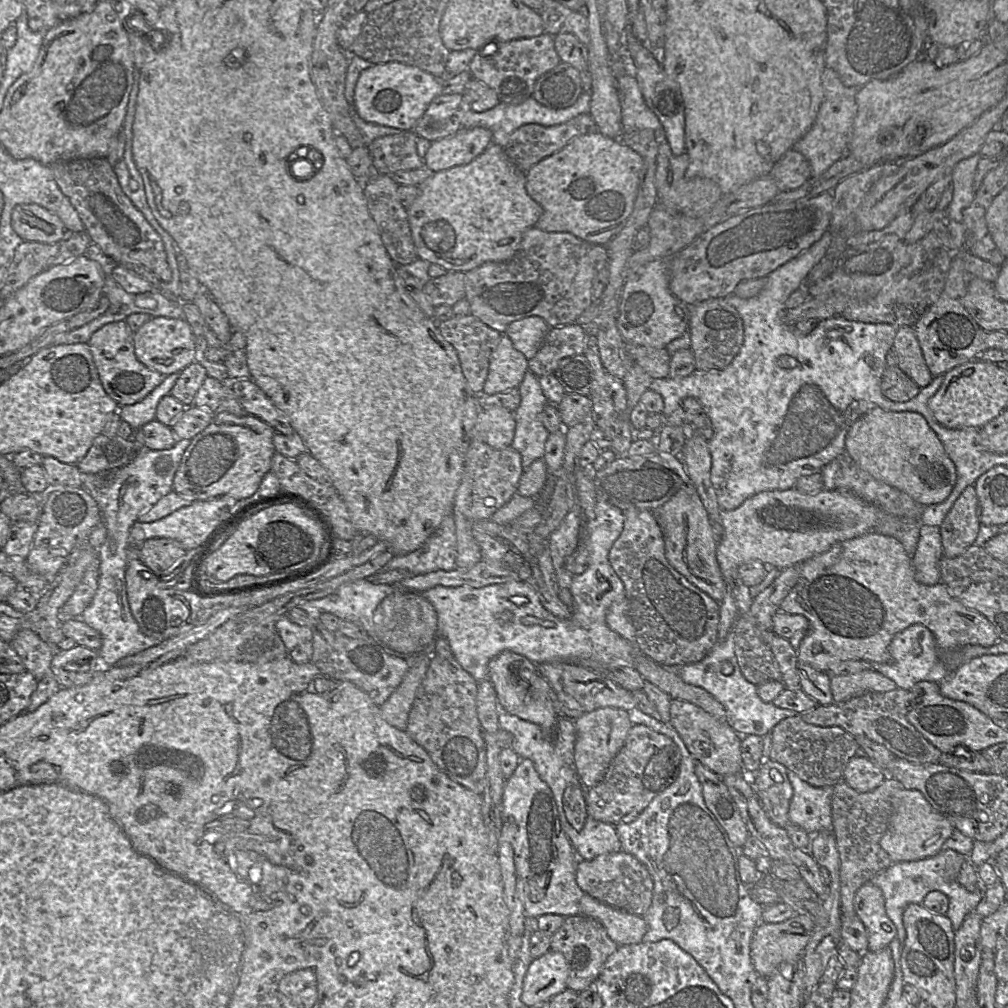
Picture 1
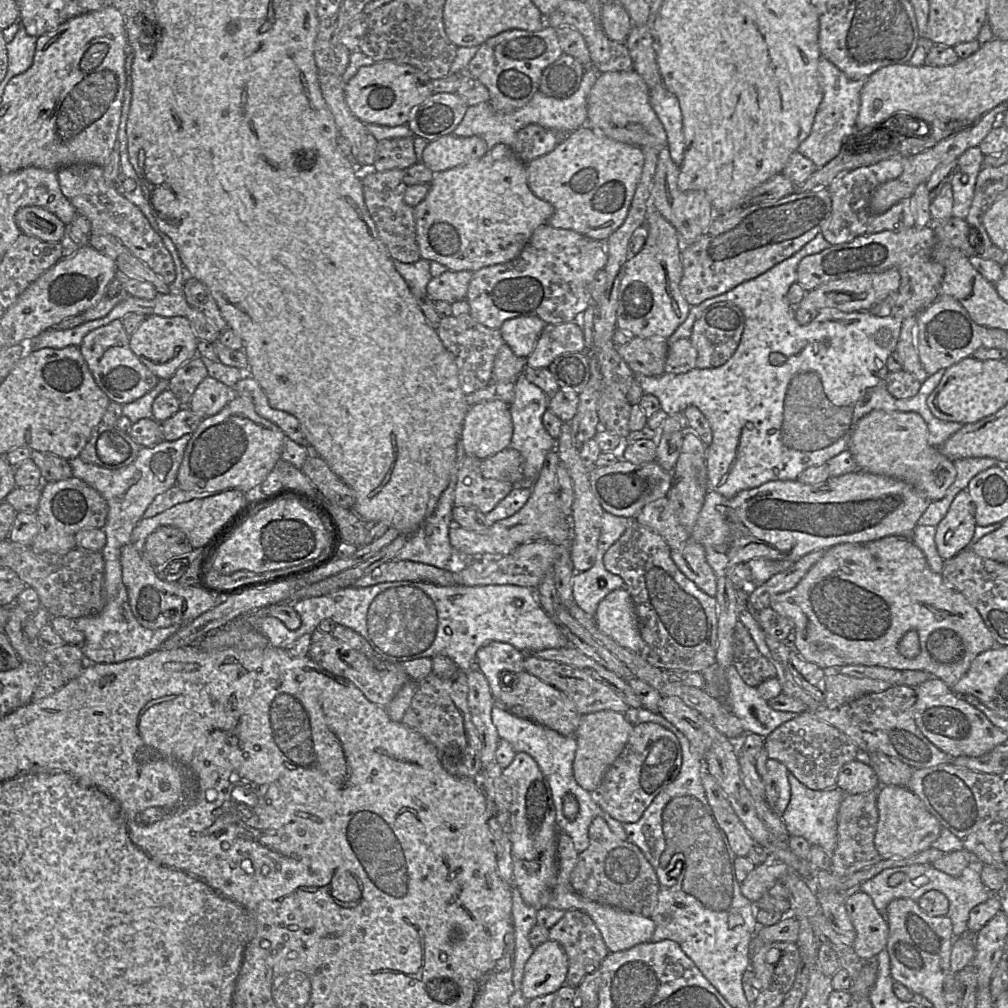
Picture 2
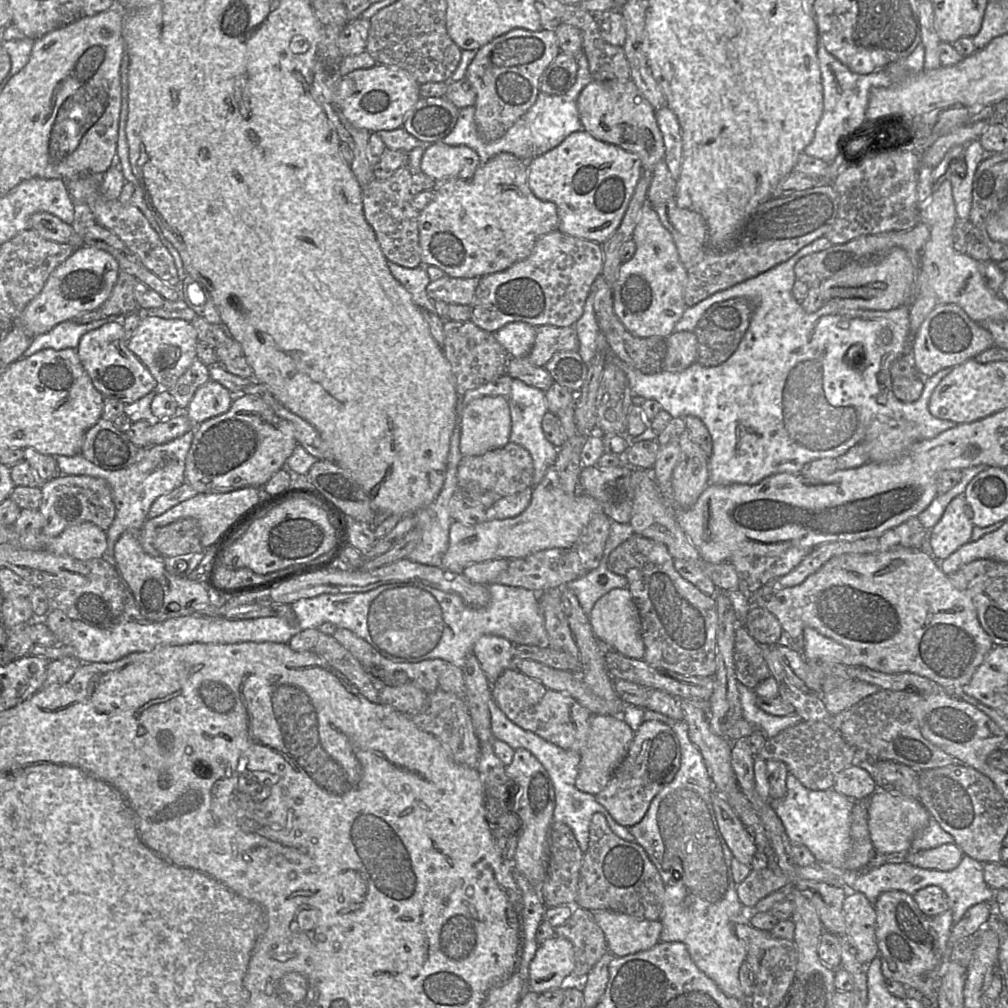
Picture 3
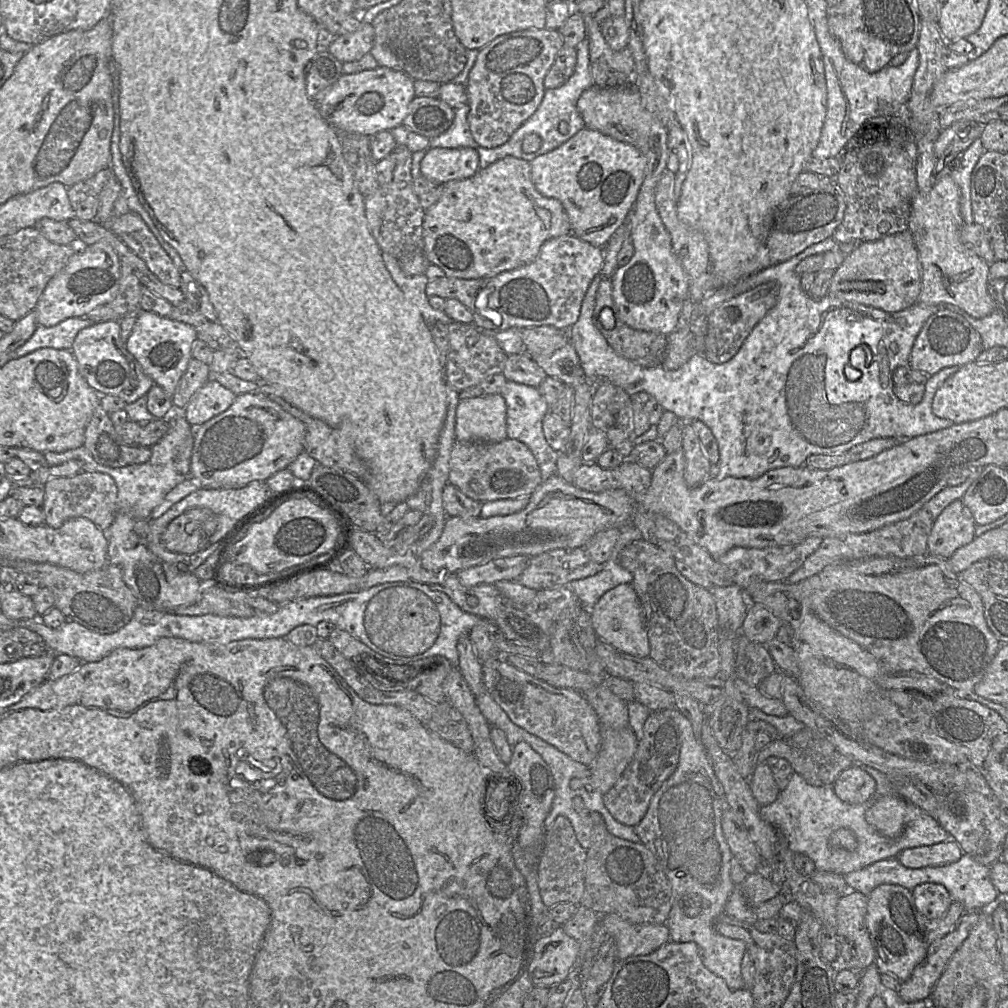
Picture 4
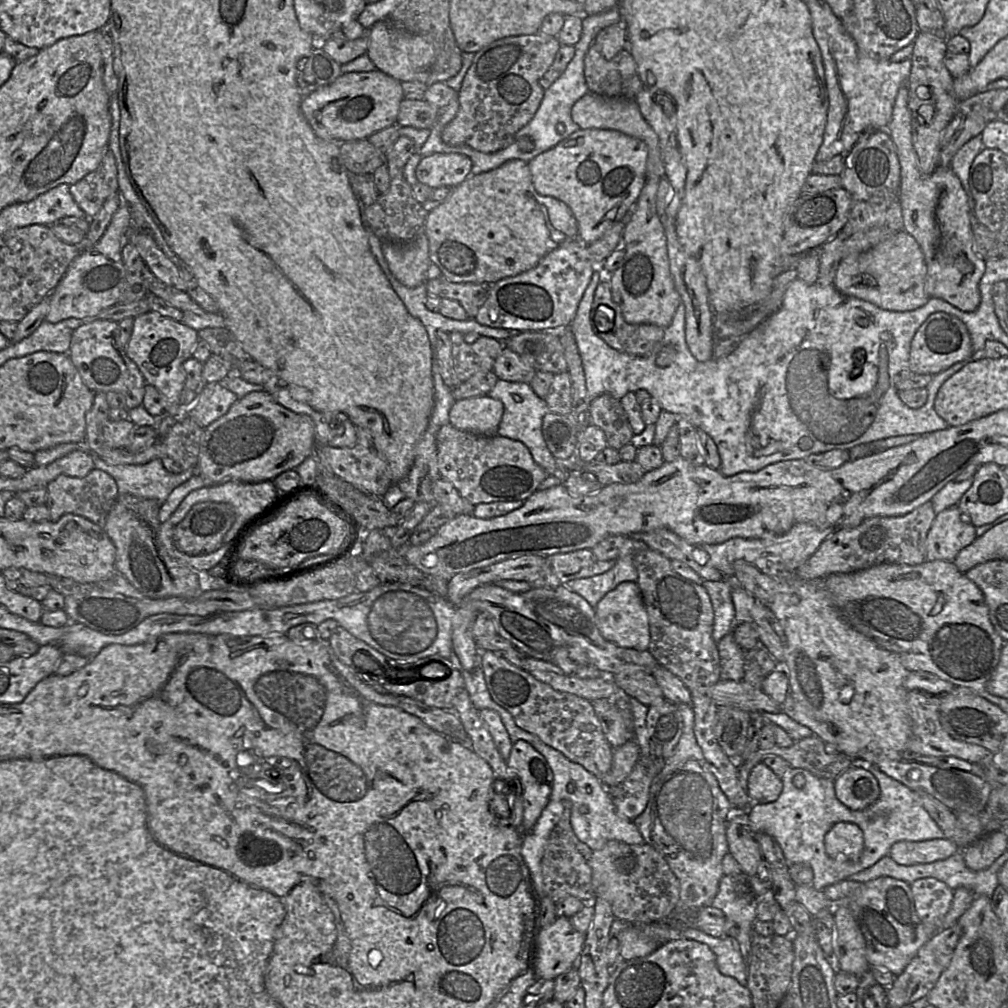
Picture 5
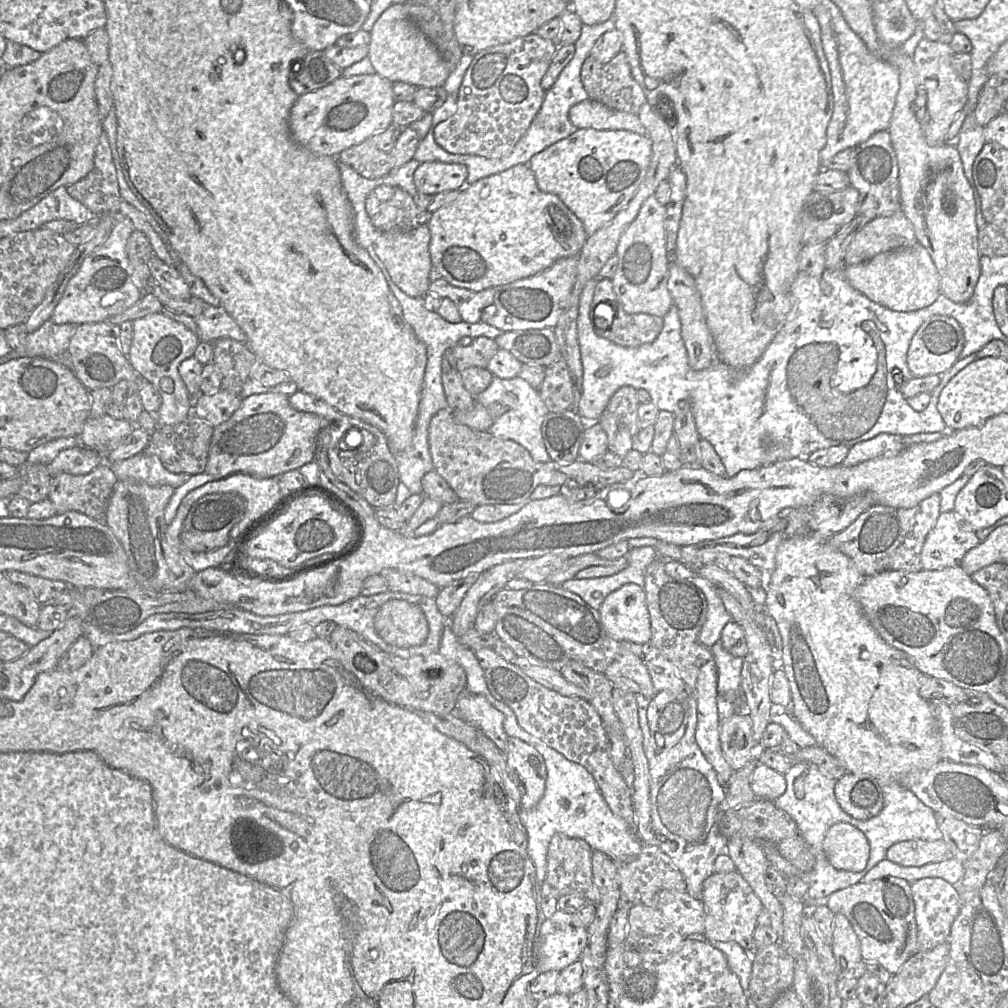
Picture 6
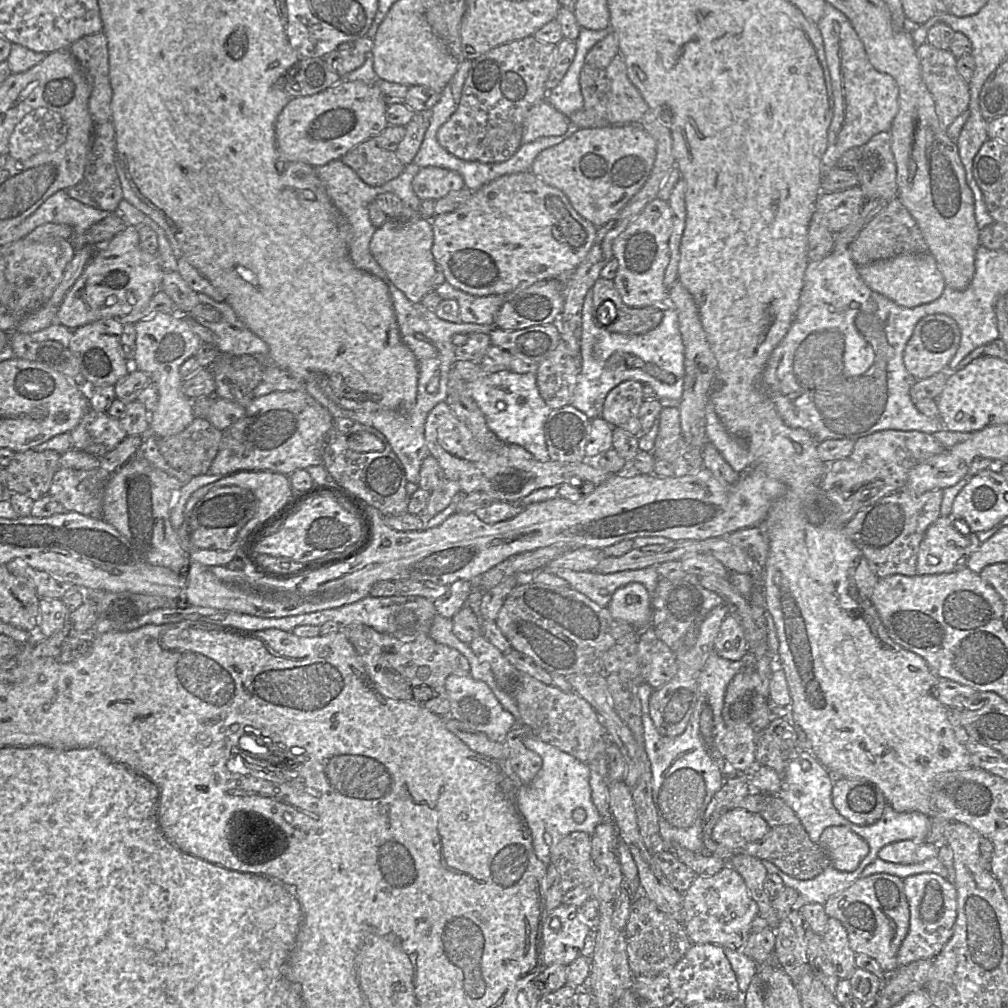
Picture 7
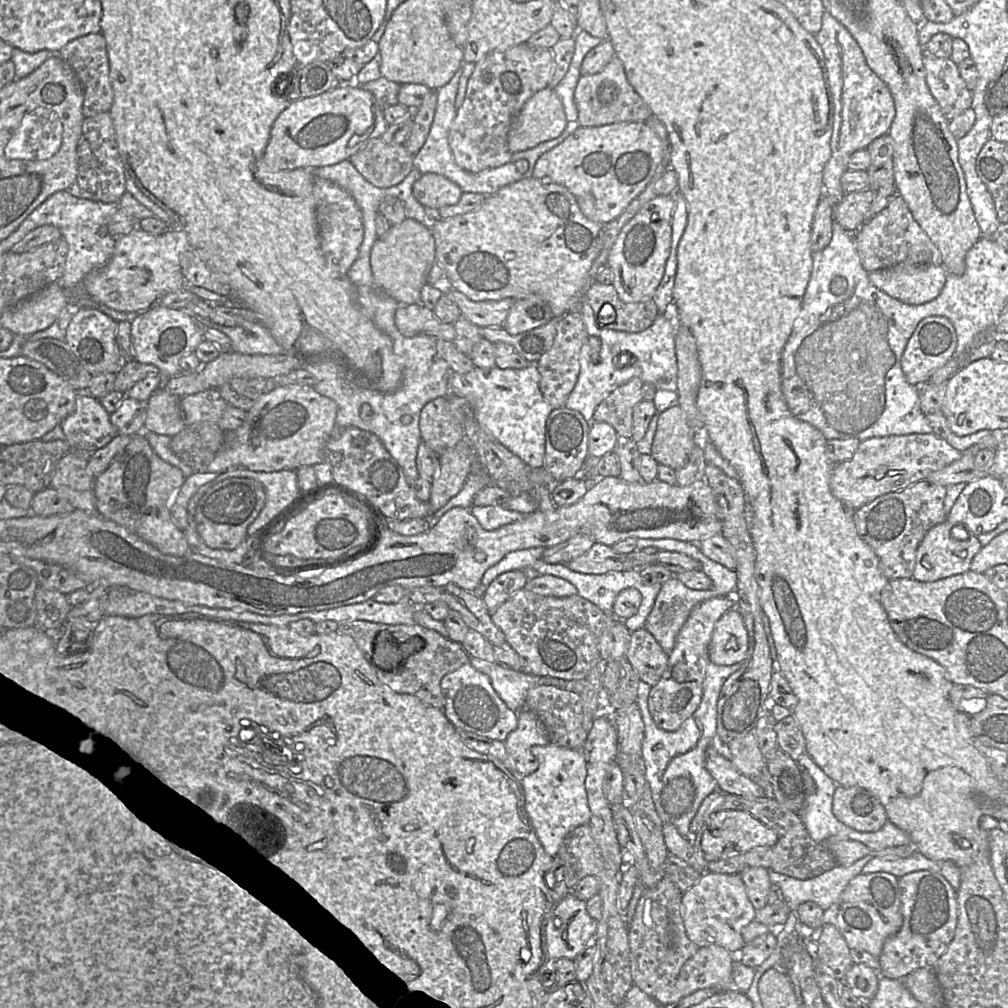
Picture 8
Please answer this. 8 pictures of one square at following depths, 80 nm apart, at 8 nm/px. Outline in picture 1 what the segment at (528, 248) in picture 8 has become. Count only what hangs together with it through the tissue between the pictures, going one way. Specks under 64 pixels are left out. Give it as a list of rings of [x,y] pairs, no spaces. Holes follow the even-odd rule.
[[[491,143],[483,153],[477,156],[470,163],[431,173],[431,175],[418,186],[420,187],[419,195],[407,209],[418,257],[427,260],[430,263],[442,266],[447,270],[447,272],[468,272],[486,262],[506,262],[510,260],[518,251],[524,233],[536,225],[543,213],[541,205],[533,200],[526,190],[526,172],[517,167],[516,164],[508,157],[504,147],[495,143]]]

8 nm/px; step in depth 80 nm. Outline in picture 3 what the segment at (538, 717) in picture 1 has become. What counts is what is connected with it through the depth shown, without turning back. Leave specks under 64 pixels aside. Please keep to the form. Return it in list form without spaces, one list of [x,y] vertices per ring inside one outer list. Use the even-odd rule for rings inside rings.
[[[481,636],[473,646],[473,653],[491,686],[504,670],[514,669],[513,643],[503,637]]]

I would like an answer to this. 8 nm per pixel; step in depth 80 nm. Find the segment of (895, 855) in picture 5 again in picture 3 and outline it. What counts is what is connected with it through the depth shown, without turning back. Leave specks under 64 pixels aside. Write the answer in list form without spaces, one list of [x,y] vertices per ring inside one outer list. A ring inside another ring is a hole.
[[[954,843],[943,844],[936,848],[909,852],[907,863],[924,869],[951,871],[958,867],[964,853]]]

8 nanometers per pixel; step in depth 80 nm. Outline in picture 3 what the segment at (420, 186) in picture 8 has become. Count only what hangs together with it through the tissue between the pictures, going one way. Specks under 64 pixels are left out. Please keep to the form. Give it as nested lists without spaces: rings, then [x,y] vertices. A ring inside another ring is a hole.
[[[437,141],[427,144],[421,161],[421,172],[437,182],[450,178],[470,179],[480,164],[479,155],[472,148]]]

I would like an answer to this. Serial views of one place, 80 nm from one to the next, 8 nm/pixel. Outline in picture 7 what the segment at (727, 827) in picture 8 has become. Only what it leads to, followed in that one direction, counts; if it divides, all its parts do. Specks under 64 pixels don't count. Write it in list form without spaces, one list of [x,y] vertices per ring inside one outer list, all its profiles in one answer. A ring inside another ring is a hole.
[[[734,809],[724,813],[716,823],[711,837],[716,843],[716,851],[710,852],[705,847],[705,852],[711,856],[717,856],[725,861],[729,857],[741,853],[742,847],[748,842],[760,839],[768,831],[767,824],[756,814],[751,814],[743,809]]]

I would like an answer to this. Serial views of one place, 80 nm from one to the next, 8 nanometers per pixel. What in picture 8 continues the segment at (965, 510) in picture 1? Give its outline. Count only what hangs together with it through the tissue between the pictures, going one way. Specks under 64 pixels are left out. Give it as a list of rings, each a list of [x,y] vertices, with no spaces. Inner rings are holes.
[[[945,520],[926,533],[916,551],[913,579],[920,582],[934,582],[970,570],[972,559],[981,550],[982,545],[972,533],[968,533],[968,538],[963,540],[953,537],[952,527],[953,525]]]

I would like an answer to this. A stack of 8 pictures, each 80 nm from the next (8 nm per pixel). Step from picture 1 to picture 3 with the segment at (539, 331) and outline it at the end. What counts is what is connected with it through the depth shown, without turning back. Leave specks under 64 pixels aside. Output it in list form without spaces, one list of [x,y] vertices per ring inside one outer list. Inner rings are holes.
[[[511,322],[494,333],[510,358],[527,357],[534,345],[536,328],[525,322]]]

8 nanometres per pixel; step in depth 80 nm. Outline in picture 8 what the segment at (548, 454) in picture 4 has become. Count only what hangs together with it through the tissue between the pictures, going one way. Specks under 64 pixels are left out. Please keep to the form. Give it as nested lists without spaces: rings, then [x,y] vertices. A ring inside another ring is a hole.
[[[535,363],[523,369],[474,367],[466,374],[451,371],[450,395],[467,399],[482,428],[518,456],[530,468],[542,468],[545,463],[546,421],[552,407],[539,388],[539,373]]]

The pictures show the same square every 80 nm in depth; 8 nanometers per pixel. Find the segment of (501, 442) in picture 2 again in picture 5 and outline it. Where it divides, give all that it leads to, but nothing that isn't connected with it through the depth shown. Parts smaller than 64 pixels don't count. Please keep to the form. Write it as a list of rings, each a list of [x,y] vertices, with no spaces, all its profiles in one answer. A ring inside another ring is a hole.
[[[489,395],[470,397],[457,400],[453,404],[449,412],[449,423],[463,431],[484,436],[496,436],[503,414],[504,404],[502,401],[491,398]]]

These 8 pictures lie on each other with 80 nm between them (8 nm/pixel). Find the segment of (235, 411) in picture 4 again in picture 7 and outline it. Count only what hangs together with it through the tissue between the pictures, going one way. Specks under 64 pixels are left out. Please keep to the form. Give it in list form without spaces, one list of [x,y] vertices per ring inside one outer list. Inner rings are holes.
[[[305,389],[254,397],[245,408],[245,415],[222,431],[219,450],[208,474],[269,471],[289,476],[296,470],[323,464],[323,449],[333,419],[331,412]]]

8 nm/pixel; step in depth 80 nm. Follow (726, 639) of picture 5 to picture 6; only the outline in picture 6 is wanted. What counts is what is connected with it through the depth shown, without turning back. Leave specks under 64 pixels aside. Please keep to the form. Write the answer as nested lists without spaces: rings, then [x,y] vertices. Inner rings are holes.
[[[720,640],[715,642],[711,651],[717,667],[717,693],[720,721],[734,713],[734,699],[739,693],[743,658],[727,652]]]

